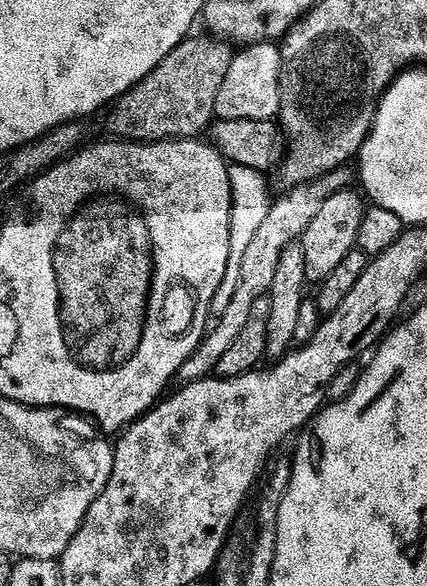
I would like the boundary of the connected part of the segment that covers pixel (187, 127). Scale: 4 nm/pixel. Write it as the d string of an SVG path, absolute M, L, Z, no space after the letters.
M189 37L179 43L141 83L115 100L108 119L113 136L133 143L162 143L200 137L213 126L218 89L226 81L234 51L227 42L205 38Z

